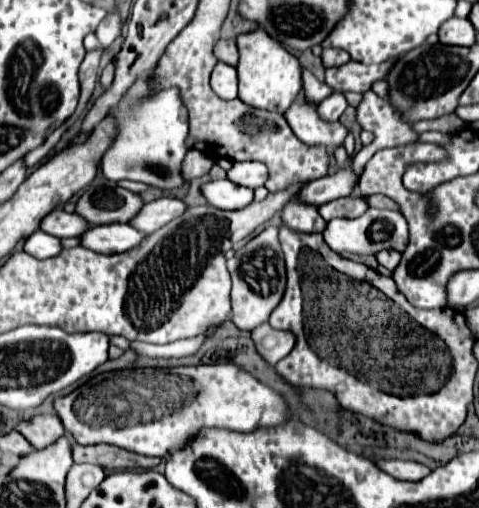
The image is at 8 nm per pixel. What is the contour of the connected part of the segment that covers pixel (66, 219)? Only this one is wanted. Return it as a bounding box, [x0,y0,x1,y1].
[39,210,89,238]

